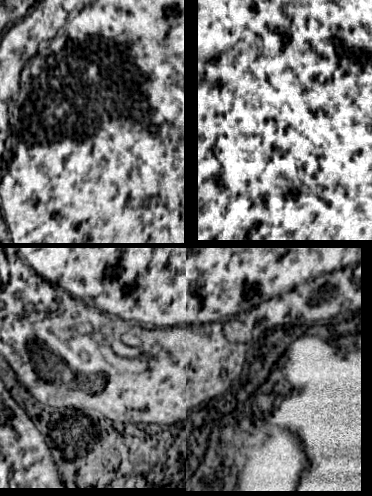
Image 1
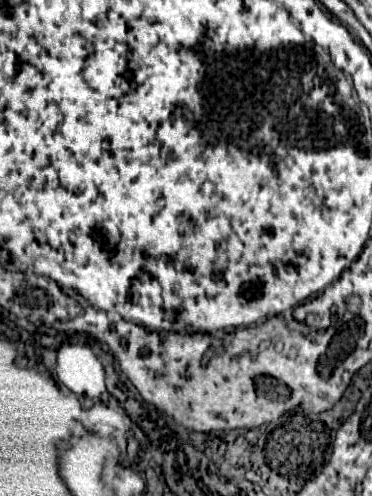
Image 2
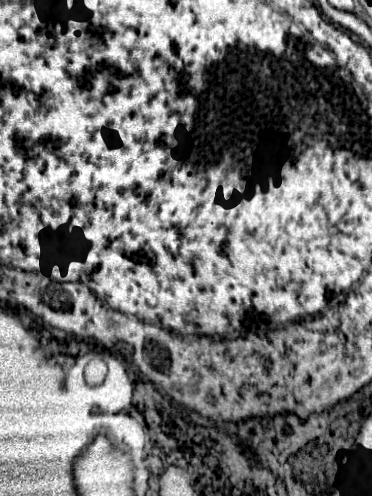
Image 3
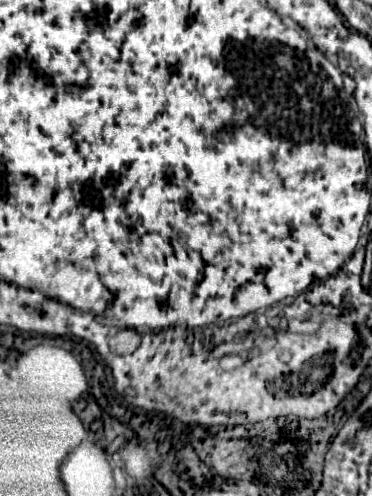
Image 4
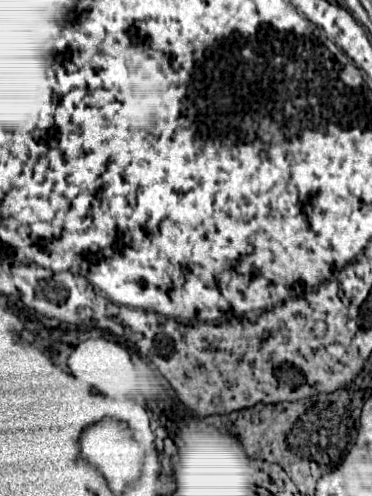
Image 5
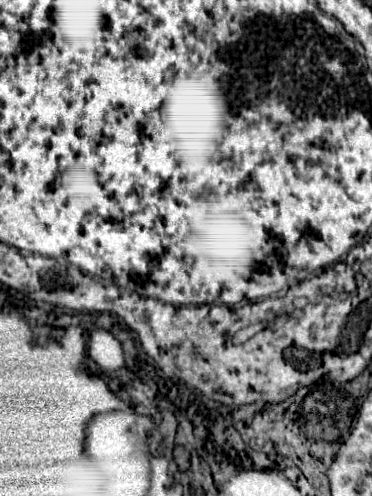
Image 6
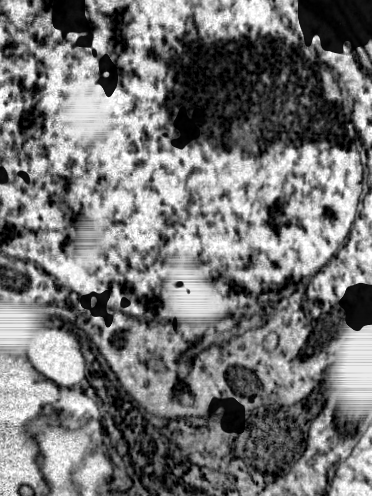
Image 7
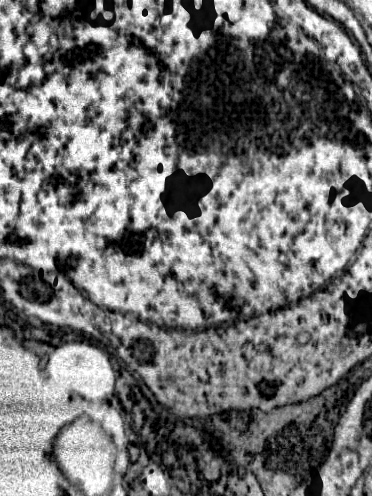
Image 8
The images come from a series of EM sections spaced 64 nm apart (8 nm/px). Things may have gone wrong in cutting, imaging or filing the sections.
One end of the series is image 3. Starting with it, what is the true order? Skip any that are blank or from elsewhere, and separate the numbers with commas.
3, 8, 5, 7, 2, 6, 1, 4

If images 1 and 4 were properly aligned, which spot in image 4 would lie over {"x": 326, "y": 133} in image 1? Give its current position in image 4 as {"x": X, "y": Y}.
{"x": 58, "y": 142}

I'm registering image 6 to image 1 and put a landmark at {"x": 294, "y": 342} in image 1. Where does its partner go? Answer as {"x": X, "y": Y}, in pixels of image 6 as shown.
{"x": 88, "y": 330}

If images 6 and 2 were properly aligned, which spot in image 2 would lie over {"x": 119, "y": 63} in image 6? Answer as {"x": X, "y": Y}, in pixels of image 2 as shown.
{"x": 108, "y": 86}

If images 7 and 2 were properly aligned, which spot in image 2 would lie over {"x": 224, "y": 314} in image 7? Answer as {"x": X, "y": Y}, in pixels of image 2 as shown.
{"x": 247, "y": 322}

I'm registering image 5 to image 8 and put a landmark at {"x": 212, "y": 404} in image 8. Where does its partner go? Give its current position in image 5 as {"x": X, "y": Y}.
{"x": 235, "y": 394}

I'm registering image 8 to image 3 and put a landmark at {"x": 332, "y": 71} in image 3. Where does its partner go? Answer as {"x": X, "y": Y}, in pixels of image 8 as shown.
{"x": 313, "y": 58}

